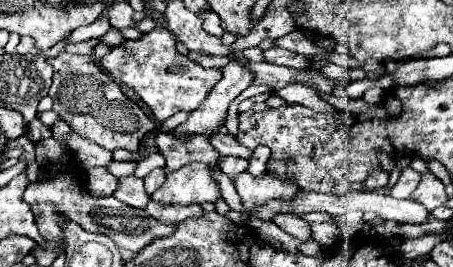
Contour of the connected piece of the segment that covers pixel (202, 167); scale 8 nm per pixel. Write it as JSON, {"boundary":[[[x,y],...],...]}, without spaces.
{"boundary":[[[219,161],[215,167],[205,163],[187,163],[185,167],[167,175],[163,187],[159,187],[151,197],[159,203],[213,203],[221,197],[219,183],[215,179],[215,171],[219,169]]]}

